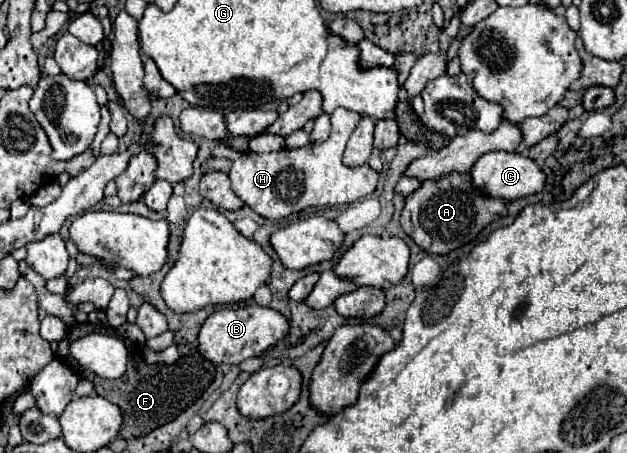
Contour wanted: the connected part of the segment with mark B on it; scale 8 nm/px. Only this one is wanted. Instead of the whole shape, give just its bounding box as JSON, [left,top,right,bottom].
[198,305,288,365]

